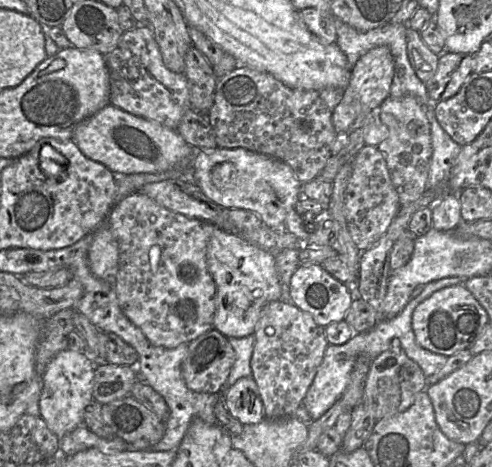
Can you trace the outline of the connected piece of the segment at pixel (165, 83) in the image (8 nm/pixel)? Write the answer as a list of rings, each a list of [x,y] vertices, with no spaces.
[[[139,24],[132,30],[124,31],[116,47],[104,55],[109,73],[110,104],[132,115],[157,122],[177,130],[184,113],[191,108],[186,75],[170,71],[163,62],[154,33],[149,25]]]

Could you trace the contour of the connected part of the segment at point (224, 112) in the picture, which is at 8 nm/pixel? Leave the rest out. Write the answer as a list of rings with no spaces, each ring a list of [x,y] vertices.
[[[238,66],[217,79],[214,103],[208,119],[220,148],[244,148],[287,163],[296,178],[303,184],[313,181],[325,168],[332,156],[332,145],[337,136],[332,123],[331,110],[319,91],[292,89],[271,74]]]

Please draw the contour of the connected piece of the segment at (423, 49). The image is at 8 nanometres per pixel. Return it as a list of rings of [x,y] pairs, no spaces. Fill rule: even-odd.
[[[406,26],[408,56],[417,77],[424,83],[435,75],[439,55],[434,53],[424,42],[421,33]]]

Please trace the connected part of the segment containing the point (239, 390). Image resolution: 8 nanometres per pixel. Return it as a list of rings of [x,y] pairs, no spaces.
[[[252,376],[238,379],[223,396],[228,411],[243,425],[256,424],[265,419],[263,402]]]

